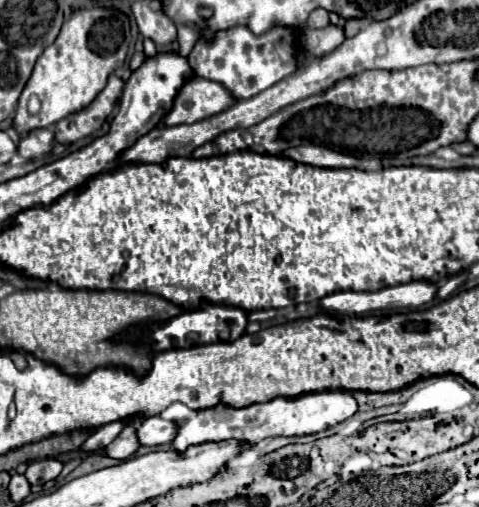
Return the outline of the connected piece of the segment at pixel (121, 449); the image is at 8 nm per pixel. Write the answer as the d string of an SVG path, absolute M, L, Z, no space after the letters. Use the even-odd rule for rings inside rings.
M125 425L123 431L105 447L105 455L111 457L111 459L117 459L117 461L125 461L129 459L137 449L141 447L139 439L137 439L137 431L135 431L135 425Z

